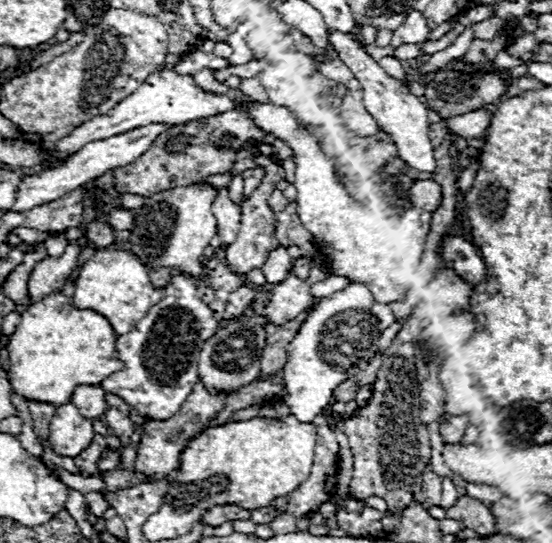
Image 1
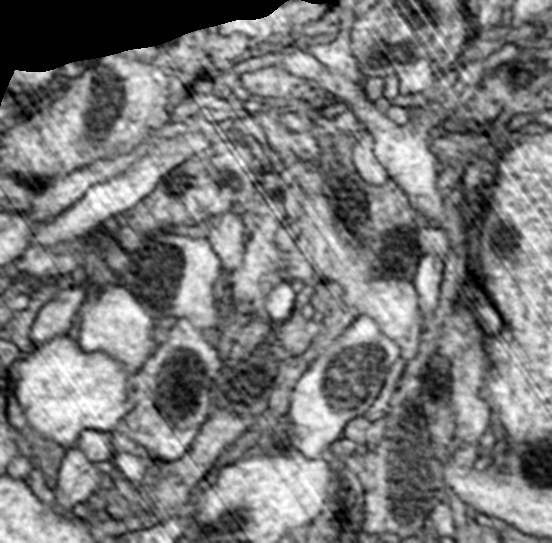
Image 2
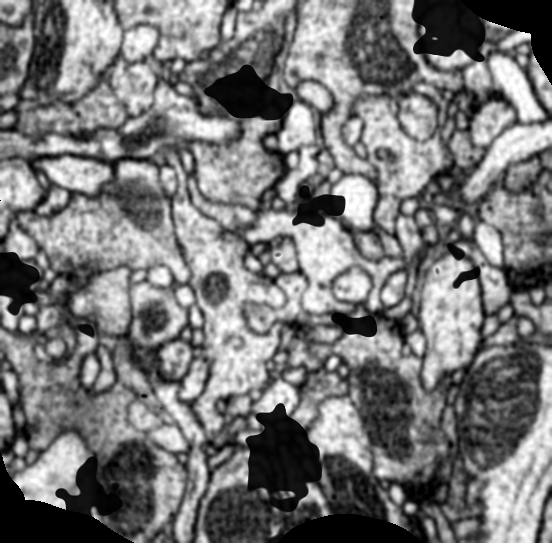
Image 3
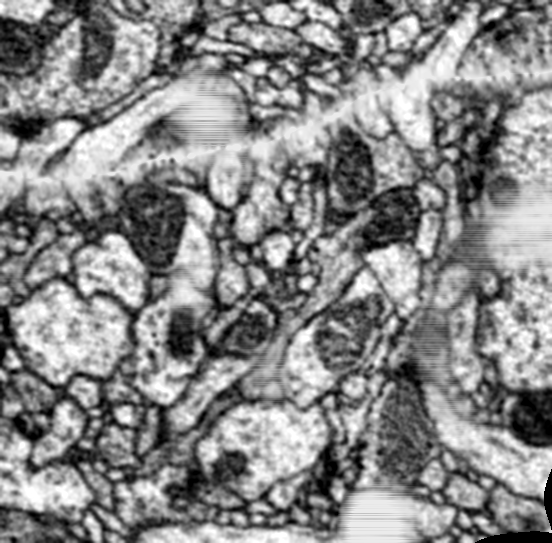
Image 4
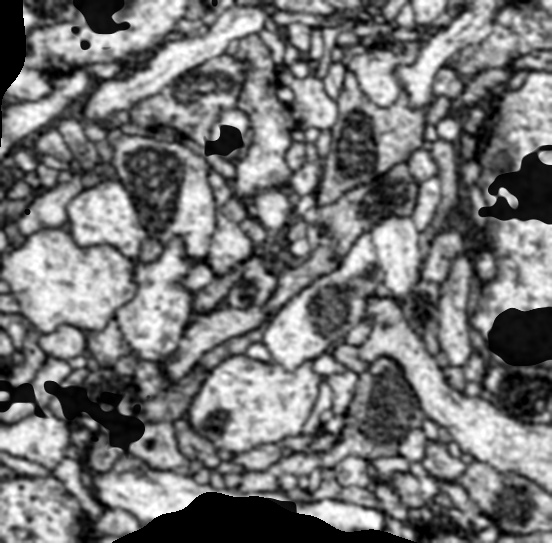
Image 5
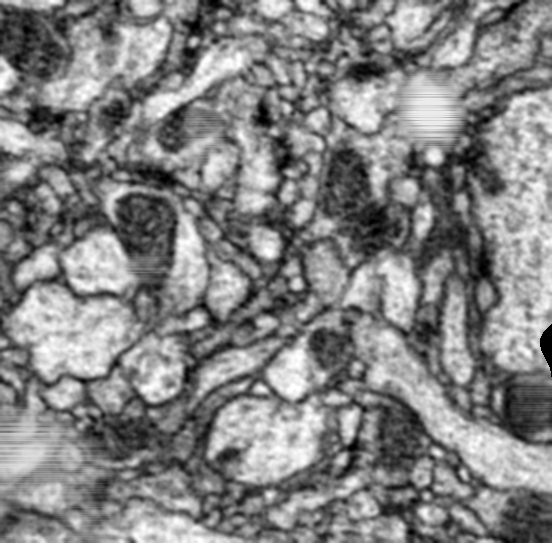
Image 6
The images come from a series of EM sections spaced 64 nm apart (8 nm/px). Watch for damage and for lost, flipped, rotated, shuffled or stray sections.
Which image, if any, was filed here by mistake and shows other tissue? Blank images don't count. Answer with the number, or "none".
3

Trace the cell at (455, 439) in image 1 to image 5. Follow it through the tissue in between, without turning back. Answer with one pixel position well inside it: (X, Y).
(454, 376)

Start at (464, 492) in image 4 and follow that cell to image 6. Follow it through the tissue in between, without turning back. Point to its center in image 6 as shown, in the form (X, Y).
(446, 483)

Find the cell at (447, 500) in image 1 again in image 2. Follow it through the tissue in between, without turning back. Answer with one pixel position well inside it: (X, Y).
(458, 510)

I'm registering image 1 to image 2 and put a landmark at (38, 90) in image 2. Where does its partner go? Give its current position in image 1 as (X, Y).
(40, 44)

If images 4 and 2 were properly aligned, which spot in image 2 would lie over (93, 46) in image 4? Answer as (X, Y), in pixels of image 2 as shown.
(104, 97)

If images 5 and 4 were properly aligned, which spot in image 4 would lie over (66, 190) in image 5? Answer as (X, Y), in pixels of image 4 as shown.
(67, 241)

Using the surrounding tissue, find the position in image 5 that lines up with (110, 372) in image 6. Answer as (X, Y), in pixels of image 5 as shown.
(108, 323)

